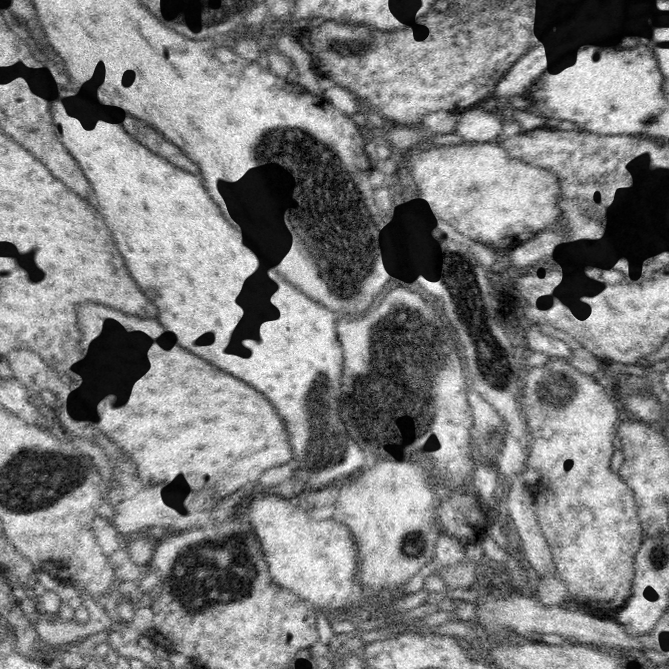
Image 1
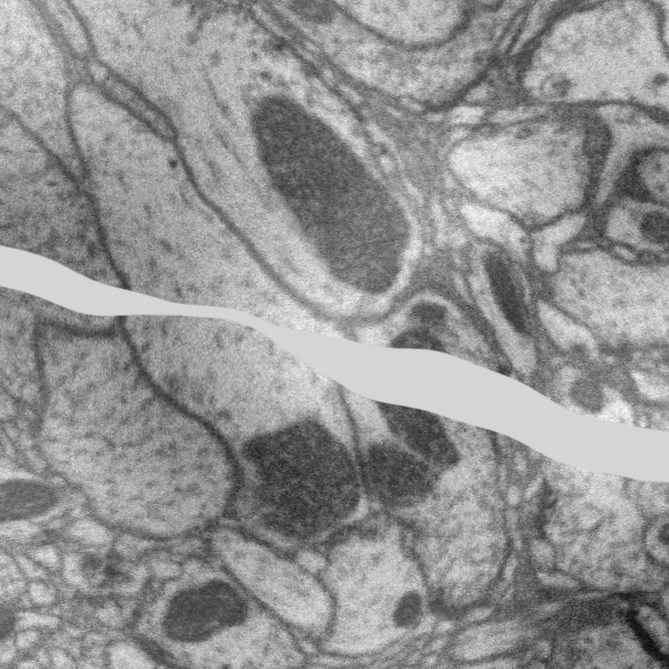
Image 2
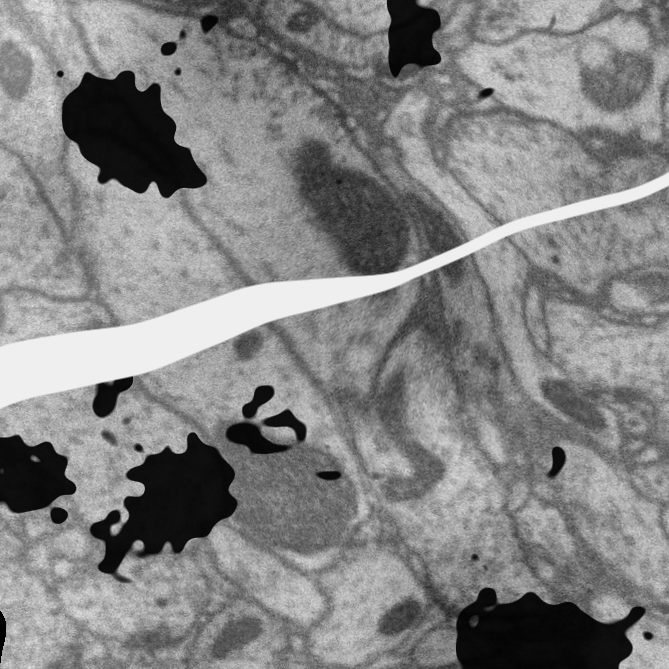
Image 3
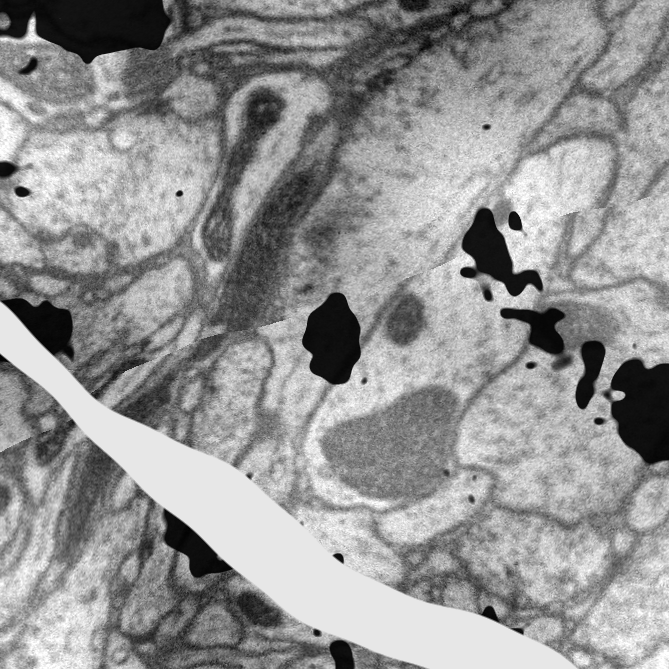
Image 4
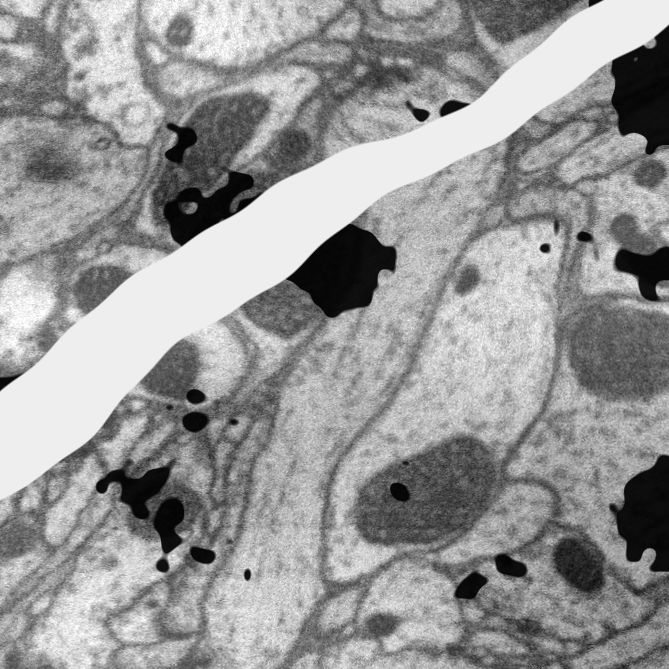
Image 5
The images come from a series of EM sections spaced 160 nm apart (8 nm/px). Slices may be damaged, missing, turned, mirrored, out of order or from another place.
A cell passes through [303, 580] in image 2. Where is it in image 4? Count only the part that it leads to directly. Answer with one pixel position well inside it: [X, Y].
[414, 525]

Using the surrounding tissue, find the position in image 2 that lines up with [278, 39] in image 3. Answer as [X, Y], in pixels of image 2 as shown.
[256, 11]

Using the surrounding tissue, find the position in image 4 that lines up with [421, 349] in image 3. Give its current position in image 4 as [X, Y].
[248, 341]

